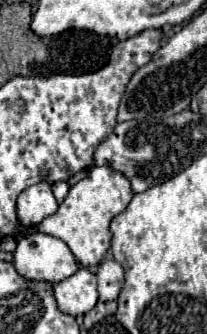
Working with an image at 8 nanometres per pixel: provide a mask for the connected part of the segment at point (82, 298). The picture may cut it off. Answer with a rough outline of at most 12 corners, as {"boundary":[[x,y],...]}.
{"boundary":[[80,267],[54,285],[58,309],[76,317],[98,301],[96,275]]}

